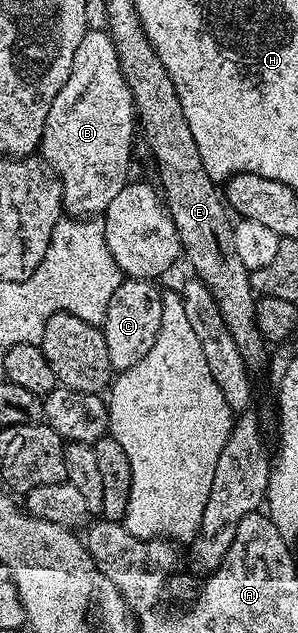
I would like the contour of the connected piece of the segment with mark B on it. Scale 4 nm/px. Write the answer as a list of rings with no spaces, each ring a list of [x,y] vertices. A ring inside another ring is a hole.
[[[89,28],[82,43],[78,43],[78,51],[74,51],[70,75],[62,91],[58,91],[58,99],[54,99],[50,107],[38,150],[45,166],[59,181],[63,208],[67,212],[69,209],[73,218],[92,219],[103,214],[104,209],[110,207],[112,200],[118,196],[118,191],[122,191],[122,187],[128,184],[128,168],[132,165],[132,140],[135,137],[138,137],[138,114],[132,103],[132,92],[118,63],[118,51],[103,28]]]

